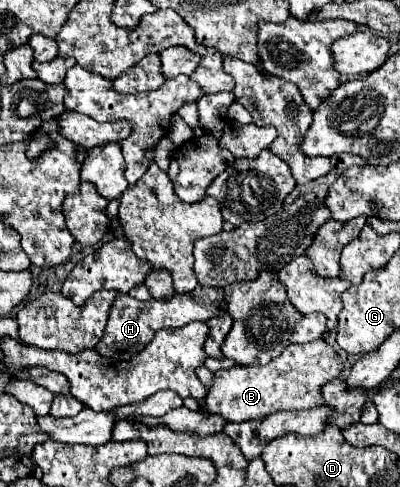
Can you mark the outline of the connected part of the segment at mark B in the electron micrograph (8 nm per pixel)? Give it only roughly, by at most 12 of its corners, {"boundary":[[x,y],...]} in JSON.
{"boundary":[[323,338],[219,370],[205,404],[229,422],[325,404],[343,360]]}

